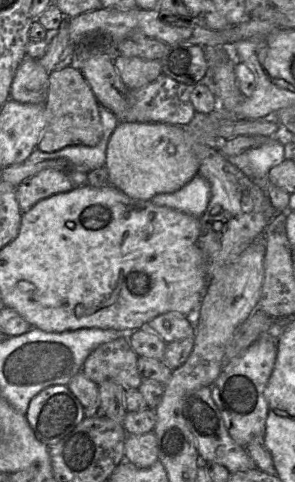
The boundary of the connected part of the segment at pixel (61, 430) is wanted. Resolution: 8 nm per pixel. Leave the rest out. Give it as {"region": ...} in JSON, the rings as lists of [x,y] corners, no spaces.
{"region":[[[53,385],[30,400],[25,418],[37,440],[50,448],[83,420],[84,407],[67,385]]]}

